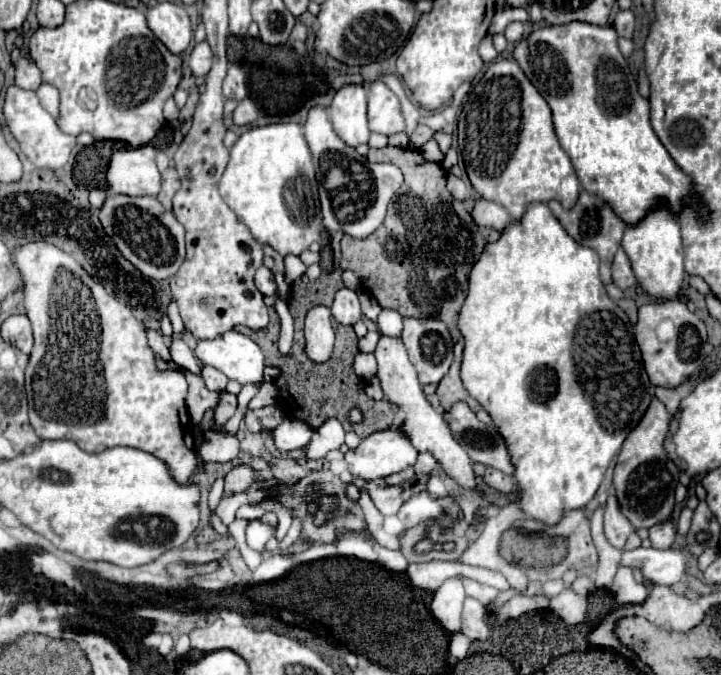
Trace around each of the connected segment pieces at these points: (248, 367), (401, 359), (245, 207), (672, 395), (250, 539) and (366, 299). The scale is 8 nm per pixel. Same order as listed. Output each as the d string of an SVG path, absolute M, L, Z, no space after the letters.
M227 331L213 341L199 341L195 355L203 365L217 367L241 385L263 383L263 353L255 341L237 331Z
M381 337L377 349L375 349L375 357L377 357L377 363L379 363L379 371L377 371L377 377L381 381L381 389L383 389L383 395L389 403L393 403L401 415L403 415L403 421L397 425L397 429L409 437L411 445L421 451L421 453L431 453L437 463L445 469L445 473L455 479L461 487L465 489L477 489L477 483L475 483L475 473L473 473L473 463L469 459L469 455L465 453L465 449L461 449L461 445L453 439L453 435L449 435L449 427L445 427L445 421L441 417L441 411L433 409L431 403L425 399L425 393L423 393L423 387L417 379L417 371L415 367L411 365L409 357L405 355L405 347L401 343L401 339L395 339L395 337Z
M279 123L247 129L237 143L231 147L231 159L219 181L219 193L233 213L247 225L251 235L261 243L273 247L279 255L301 255L309 249L313 241L319 241L321 207L317 195L317 179L313 171L313 161L309 147L303 137L303 127L299 123Z
M657 387L655 389L655 395L657 395L657 399L667 407L667 411L673 415L675 411L677 411L677 407L679 407L679 401L681 401L681 391L679 389L673 389L673 391L669 391L669 389L663 389L663 387Z
M253 519L249 521L247 529L245 529L245 537L247 537L247 545L257 551L263 553L267 549L267 541L273 539L277 535L277 525L269 525L263 523L261 519Z
M357 291L359 293L359 301L361 301L361 311L365 317L369 319L377 319L377 315L381 313L381 305L377 303L377 299L373 299L371 295L365 295L365 291Z

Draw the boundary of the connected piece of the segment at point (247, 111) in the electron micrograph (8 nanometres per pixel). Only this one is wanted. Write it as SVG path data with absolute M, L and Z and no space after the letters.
M243 99L243 101L237 105L235 113L233 113L233 121L235 121L235 125L245 127L245 125L253 123L253 121L257 119L257 115L259 115L257 105L255 105L251 99Z

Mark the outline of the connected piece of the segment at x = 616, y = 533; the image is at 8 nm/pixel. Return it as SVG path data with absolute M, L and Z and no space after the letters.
M611 495L607 499L607 509L605 509L605 537L607 537L607 541L613 547L623 549L631 531L633 531L633 527L629 527L629 519L625 519L625 515L621 515L621 511L617 507L617 497Z

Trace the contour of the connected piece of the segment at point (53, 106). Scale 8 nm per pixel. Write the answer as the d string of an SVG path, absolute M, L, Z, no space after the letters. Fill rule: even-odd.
M41 87L39 91L37 91L37 97L39 97L39 101L41 101L41 105L53 115L53 117L57 117L59 115L59 91L53 91L53 87ZM41 89L47 89L47 91L41 91Z

